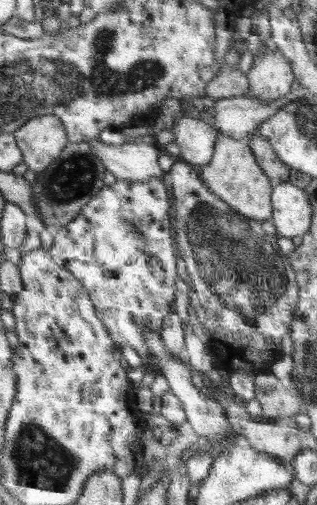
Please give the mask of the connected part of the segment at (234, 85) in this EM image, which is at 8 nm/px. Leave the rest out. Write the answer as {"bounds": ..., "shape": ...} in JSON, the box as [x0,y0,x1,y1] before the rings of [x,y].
{"bounds":[205,65,250,100],"shape":[[[223,65],[221,73],[206,86],[205,97],[219,100],[236,96],[248,96],[250,84],[248,75],[238,69]]]}

